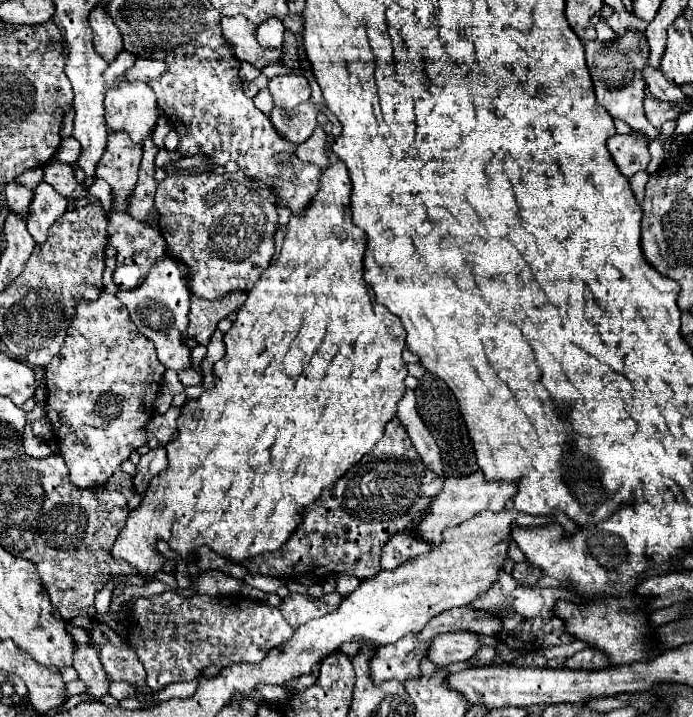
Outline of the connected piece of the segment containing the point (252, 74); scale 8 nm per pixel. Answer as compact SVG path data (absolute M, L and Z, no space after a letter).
M240 61L239 76L243 82L251 82L260 74L260 71L257 70L252 64L246 61Z

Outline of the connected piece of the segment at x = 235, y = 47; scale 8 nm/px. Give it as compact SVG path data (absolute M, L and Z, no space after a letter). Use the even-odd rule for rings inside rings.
M242 15L234 17L222 17L220 21L222 37L232 45L232 53L238 59L248 59L252 55L252 47L256 41L256 25L252 21L246 21Z

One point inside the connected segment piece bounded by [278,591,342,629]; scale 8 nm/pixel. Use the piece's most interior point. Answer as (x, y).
(297, 608)

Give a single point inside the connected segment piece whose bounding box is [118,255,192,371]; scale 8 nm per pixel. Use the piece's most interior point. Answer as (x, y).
(159, 307)

